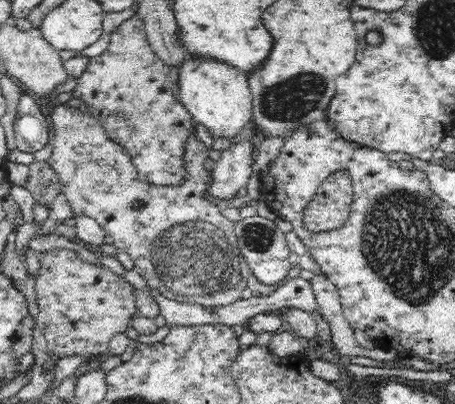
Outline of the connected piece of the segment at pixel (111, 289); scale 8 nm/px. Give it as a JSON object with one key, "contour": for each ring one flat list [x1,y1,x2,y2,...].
{"contour":[[53,249,41,257,41,268,34,277,36,301,39,308,38,328,41,329,51,351,57,351,61,358,73,354,99,356,107,352,111,338,117,332,125,332,129,318,136,312,132,285,123,277,107,268,83,262,77,254,68,250]]}

